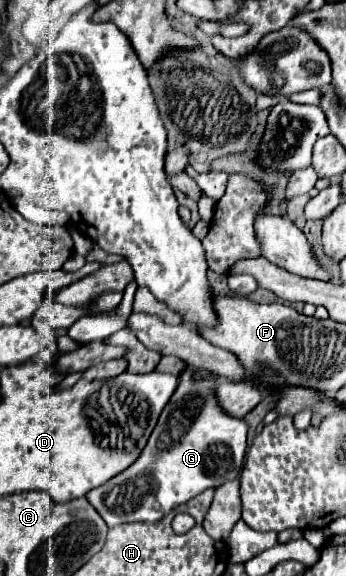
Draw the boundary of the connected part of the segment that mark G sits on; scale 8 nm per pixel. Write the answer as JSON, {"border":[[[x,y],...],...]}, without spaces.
{"border":[[[187,367],[167,407],[161,411],[143,455],[127,471],[87,493],[89,503],[107,527],[135,521],[155,523],[175,505],[187,503],[205,489],[239,477],[247,451],[247,423],[221,409],[215,387],[215,379],[195,379],[191,367]]]}

